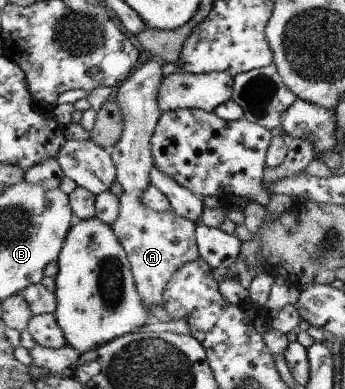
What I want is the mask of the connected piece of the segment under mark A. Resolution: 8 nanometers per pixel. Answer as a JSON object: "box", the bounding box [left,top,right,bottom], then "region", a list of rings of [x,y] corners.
{"box":[109,58,200,312],"region":[[[155,58],[154,61],[134,69],[132,75],[123,80],[112,95],[123,116],[123,131],[118,142],[110,148],[109,155],[116,169],[115,180],[122,186],[123,193],[118,196],[119,213],[111,226],[124,247],[131,264],[135,287],[148,312],[151,312],[154,304],[163,307],[163,292],[175,272],[182,265],[200,257],[195,235],[196,224],[178,216],[173,210],[153,211],[141,201],[144,191],[151,184],[150,171],[155,166],[150,139],[162,114],[157,103],[157,94],[164,78],[163,66]]]}

